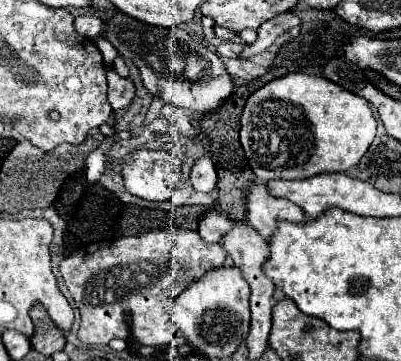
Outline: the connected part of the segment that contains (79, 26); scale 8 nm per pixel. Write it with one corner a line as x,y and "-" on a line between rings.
79,16
75,18
75,30
81,34
81,36
87,36
87,38
95,38
101,34
103,30
103,20
99,20
97,16

